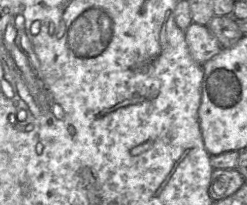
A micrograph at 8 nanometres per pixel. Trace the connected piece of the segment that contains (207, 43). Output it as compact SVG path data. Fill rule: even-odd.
M192 22L185 30L185 39L192 58L203 65L222 49L206 25Z

